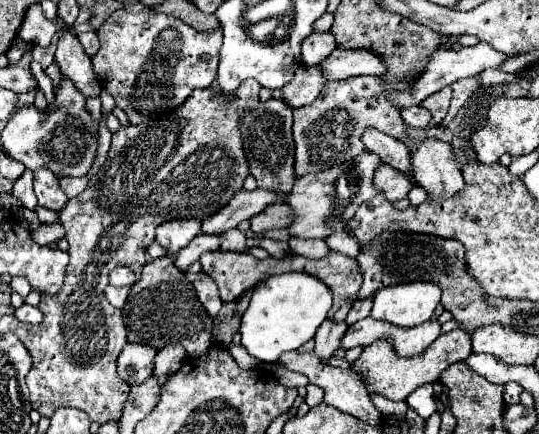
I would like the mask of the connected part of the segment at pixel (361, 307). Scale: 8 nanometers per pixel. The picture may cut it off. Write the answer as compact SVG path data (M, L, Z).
M365 298L365 300L355 300L351 310L349 310L349 316L347 316L347 324L353 324L365 316L369 316L369 310L371 310L371 302L373 298Z

